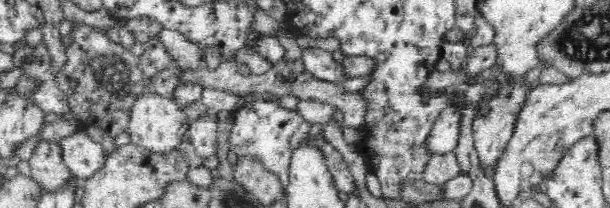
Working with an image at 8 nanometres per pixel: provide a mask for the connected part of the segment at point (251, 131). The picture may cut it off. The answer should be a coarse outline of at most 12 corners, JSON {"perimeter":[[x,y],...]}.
{"perimeter":[[279,100],[233,112],[229,150],[283,185],[316,123]]}

